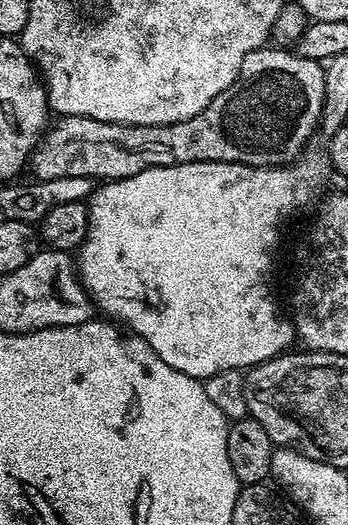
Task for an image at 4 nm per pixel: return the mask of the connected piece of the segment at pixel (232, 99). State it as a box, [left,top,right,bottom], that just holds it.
[28,47,323,183]

